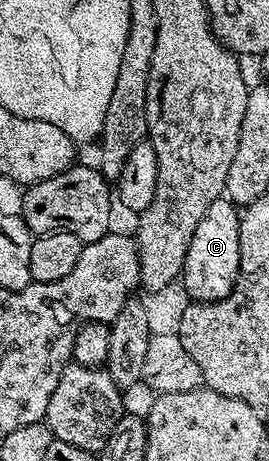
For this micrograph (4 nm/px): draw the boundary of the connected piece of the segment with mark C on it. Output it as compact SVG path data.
M217 198L200 216L196 232L192 232L192 244L188 244L188 256L182 265L180 286L186 289L187 299L195 302L219 302L232 292L240 268L239 207L229 198Z

